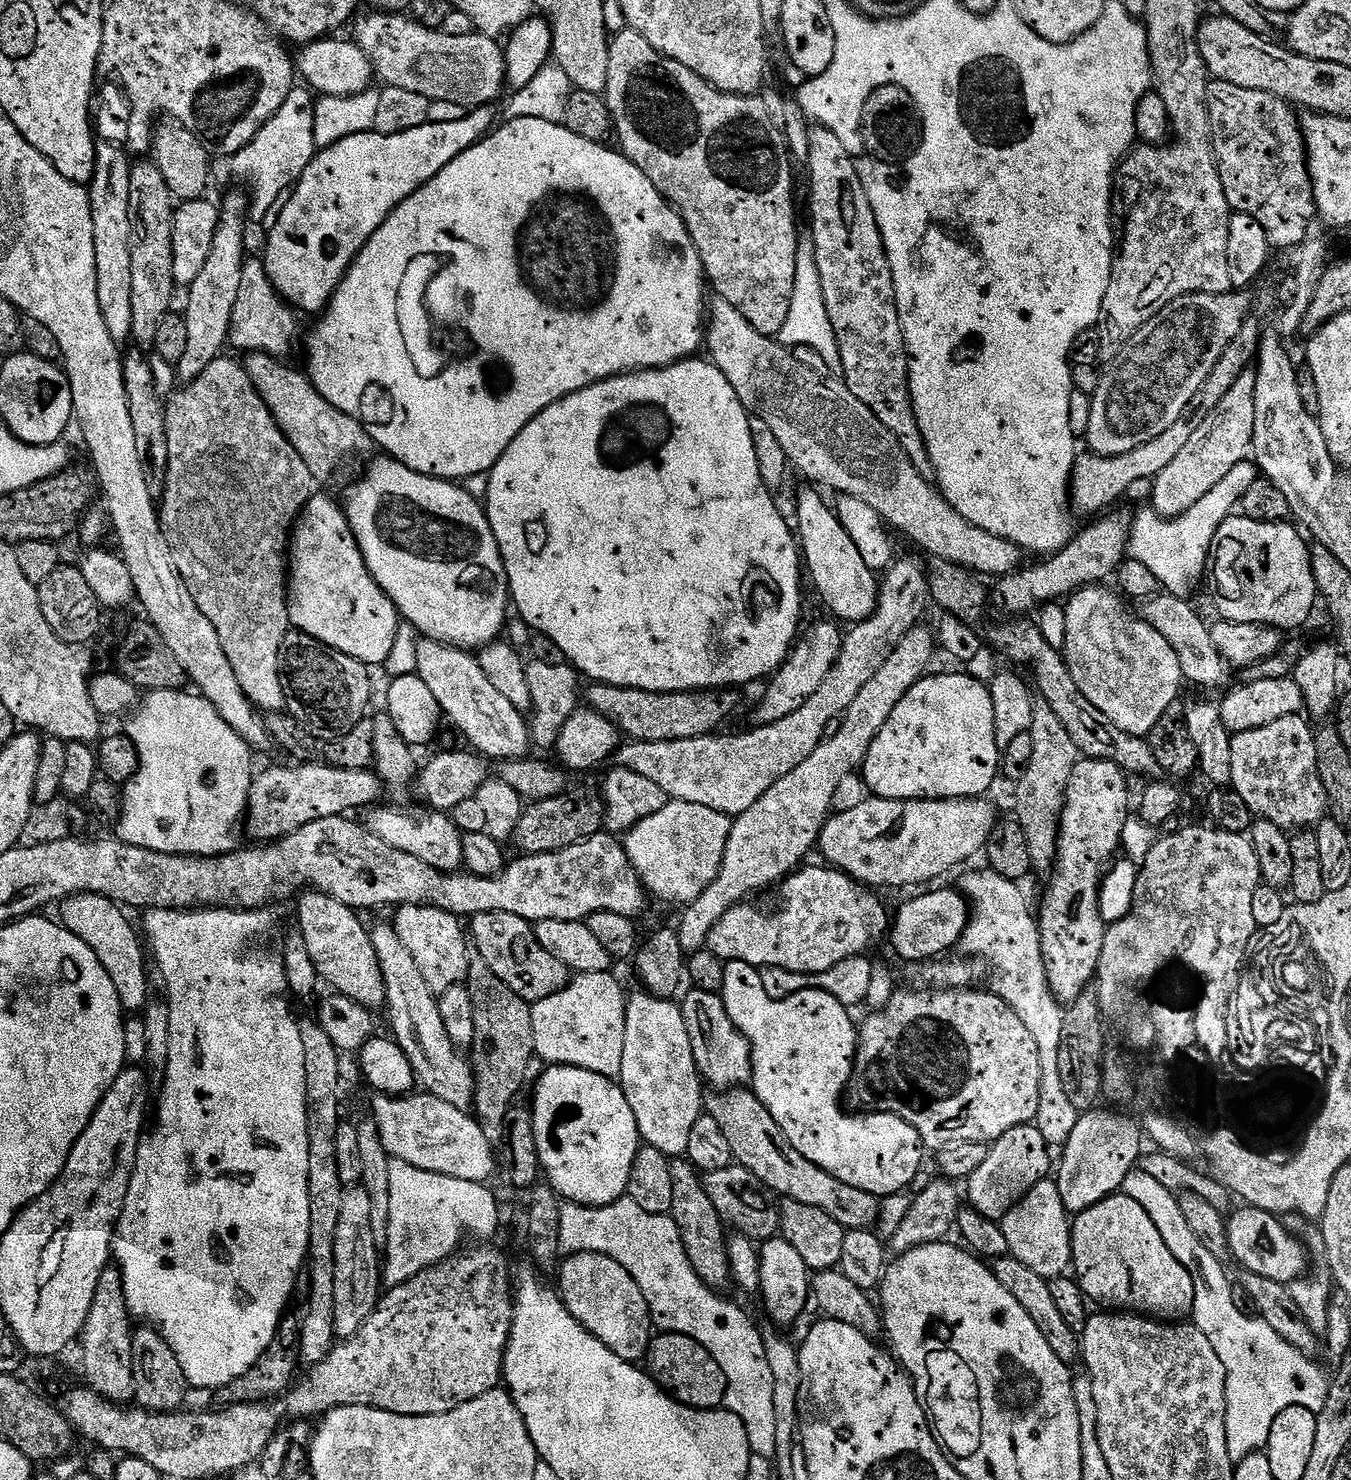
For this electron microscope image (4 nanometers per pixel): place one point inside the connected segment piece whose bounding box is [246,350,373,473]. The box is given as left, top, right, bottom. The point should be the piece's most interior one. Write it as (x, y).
(324, 434)

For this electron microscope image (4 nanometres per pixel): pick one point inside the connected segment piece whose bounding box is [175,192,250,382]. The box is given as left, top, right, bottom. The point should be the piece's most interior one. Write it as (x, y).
(211, 297)

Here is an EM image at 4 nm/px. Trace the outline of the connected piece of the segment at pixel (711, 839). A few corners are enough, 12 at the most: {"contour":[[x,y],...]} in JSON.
{"contour":[[673,799],[626,833],[644,886],[687,906],[715,880],[733,817]]}

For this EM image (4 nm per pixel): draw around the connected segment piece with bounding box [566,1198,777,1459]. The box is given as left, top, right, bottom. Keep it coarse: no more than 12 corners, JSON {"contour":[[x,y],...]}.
{"contour":[[621,1198],[566,1216],[572,1252],[624,1261],[728,1378],[757,1457],[777,1448],[764,1332],[719,1296],[671,1215]]}

